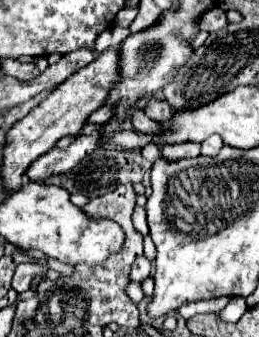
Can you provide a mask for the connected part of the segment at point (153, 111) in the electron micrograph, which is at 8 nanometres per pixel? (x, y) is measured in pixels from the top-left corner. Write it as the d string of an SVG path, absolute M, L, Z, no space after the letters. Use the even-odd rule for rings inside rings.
M150 98L144 112L146 112L146 116L150 116L156 122L168 122L168 118L172 118L172 108L168 106L168 102L158 100L158 98Z

